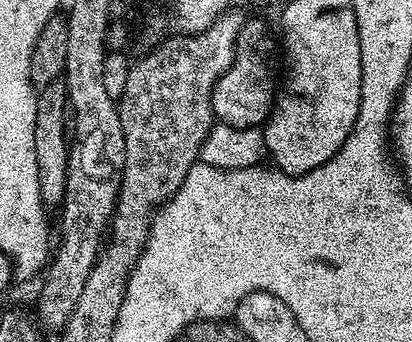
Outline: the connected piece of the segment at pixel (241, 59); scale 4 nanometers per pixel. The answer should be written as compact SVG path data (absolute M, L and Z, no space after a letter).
M246 19L242 24L240 33L234 42L234 60L232 65L216 81L212 93L212 109L217 122L232 125L236 129L249 127L261 128L269 117L276 98L276 83L274 87L274 54L279 54L280 47L276 42L276 35L270 32L270 27L262 19Z

